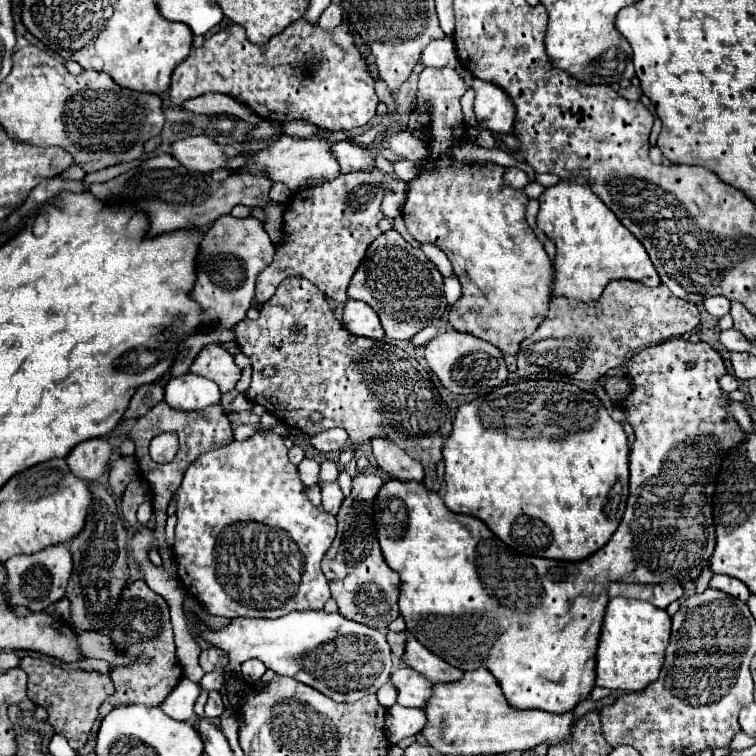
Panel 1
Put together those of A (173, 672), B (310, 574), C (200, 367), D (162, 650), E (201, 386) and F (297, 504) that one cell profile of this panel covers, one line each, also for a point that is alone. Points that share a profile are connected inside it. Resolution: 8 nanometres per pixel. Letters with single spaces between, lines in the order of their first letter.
A D
B F
C
E

